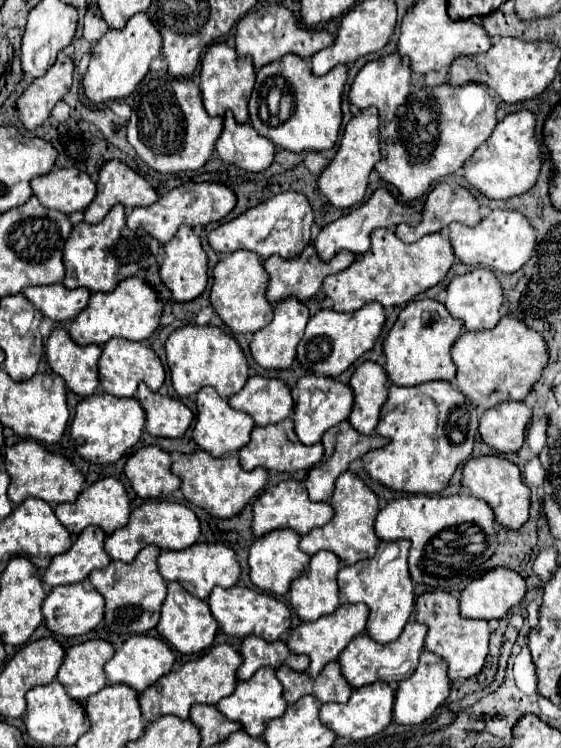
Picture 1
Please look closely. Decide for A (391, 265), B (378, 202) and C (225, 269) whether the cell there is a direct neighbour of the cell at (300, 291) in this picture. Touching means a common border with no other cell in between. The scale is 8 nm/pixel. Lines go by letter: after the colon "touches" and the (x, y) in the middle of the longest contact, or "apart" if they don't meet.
A: touches (322, 282)
B: touches (317, 253)
C: touches (265, 284)

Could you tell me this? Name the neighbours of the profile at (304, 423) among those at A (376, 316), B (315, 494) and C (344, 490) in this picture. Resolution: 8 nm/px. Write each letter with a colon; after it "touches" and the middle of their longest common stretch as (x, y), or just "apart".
A: touches (323, 375)
B: touches (331, 427)
C: apart

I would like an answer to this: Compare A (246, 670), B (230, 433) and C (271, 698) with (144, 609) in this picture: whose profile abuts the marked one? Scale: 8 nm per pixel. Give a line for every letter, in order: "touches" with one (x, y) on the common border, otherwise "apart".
A: apart
B: apart
C: apart

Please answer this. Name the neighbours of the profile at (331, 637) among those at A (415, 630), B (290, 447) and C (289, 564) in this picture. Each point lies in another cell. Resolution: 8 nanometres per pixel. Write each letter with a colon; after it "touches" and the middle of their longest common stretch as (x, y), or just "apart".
A: touches (347, 645)
B: apart
C: apart

